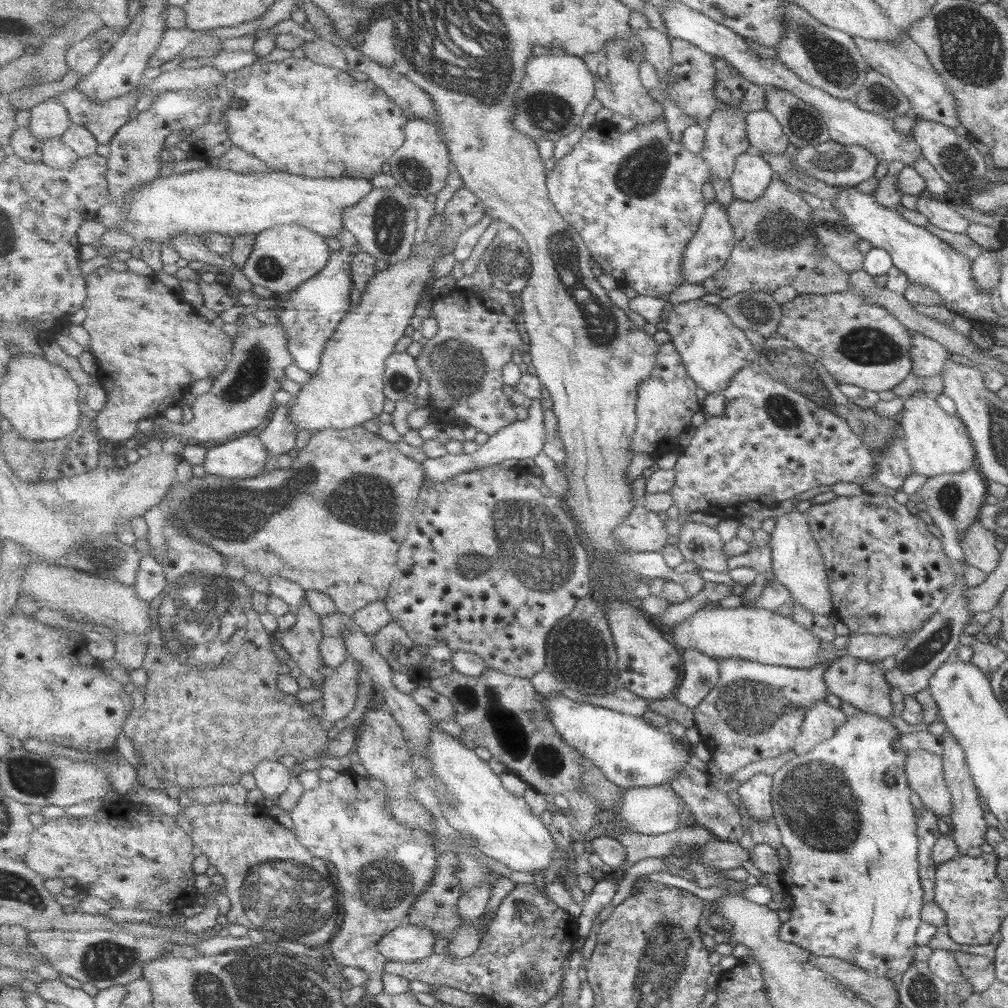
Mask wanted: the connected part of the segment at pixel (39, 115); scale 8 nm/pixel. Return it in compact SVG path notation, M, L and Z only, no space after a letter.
M58 96L44 99L30 110L31 133L43 143L51 139L61 139L71 127L72 121Z

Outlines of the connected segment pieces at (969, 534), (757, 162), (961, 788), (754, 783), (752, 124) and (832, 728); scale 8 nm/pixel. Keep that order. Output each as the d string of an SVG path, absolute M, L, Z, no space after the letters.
M978 522L969 524L969 528L961 534L959 545L963 551L964 562L982 570L985 574L994 569L1000 554L993 547L998 537L982 528Z
M749 151L738 154L728 178L733 198L755 200L763 194L773 176L771 167L759 155L752 155Z
M947 729L939 738L942 747L942 777L949 794L951 795L951 810L949 811L949 835L953 839L957 849L957 856L965 855L966 850L972 846L980 847L984 842L986 831L985 821L983 821L983 810L977 800L977 790L972 783L972 778L968 773L962 748L955 743L953 735Z
M756 773L734 790L739 796L745 812L750 816L750 821L757 820L760 823L772 816L771 785L771 775Z
M766 109L745 114L743 122L750 147L758 152L784 153L788 144L786 135Z
M825 699L816 700L805 712L799 735L793 740L791 753L794 754L809 752L821 741L835 735L840 724L846 721L840 709L827 704Z

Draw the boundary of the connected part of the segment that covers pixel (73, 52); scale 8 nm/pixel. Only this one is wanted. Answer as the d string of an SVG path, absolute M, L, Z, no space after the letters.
M94 32L94 34L90 34L87 39L73 43L73 45L69 47L69 51L67 51L67 55L65 55L68 67L71 68L80 79L85 78L88 74L91 74L95 68L99 67L99 63L101 63L102 60L99 44L103 44L103 41L99 41Z

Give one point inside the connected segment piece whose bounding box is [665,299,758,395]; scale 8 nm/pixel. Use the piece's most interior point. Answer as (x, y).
(713, 348)

